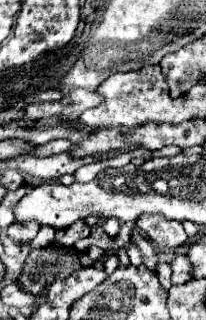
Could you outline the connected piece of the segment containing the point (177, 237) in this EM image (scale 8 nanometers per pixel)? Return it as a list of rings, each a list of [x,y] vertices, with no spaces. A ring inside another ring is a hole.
[[[158,214],[152,218],[140,218],[138,230],[154,244],[154,246],[166,246],[166,248],[178,248],[182,246],[188,236],[184,232],[184,226],[180,222],[168,222],[160,218]]]

